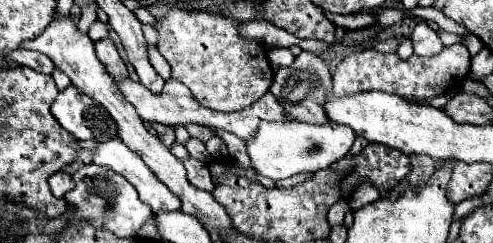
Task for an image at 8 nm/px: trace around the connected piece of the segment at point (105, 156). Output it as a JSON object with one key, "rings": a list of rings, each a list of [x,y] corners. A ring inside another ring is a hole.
{"rings":[[[113,138],[107,142],[97,142],[93,150],[93,164],[113,168],[123,174],[139,192],[139,198],[151,206],[153,212],[163,210],[179,210],[179,198],[145,166],[139,154],[133,154],[121,138]]]}

